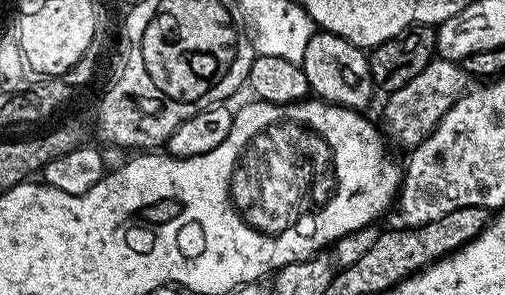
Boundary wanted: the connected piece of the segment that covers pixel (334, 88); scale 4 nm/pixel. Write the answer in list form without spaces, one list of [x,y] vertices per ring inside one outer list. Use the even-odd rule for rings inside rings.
[[[316,32],[308,40],[308,48],[304,48],[301,63],[304,76],[308,76],[311,91],[323,102],[335,102],[338,106],[346,106],[350,110],[365,111],[366,105],[376,95],[374,81],[370,79],[370,60],[367,51],[354,46],[335,34]]]

